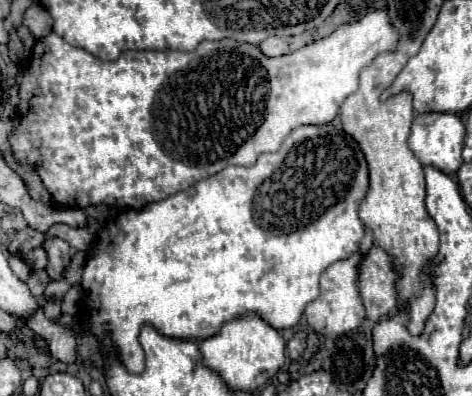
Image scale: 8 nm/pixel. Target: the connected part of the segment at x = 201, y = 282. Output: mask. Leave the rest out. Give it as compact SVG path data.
M331 123L327 125L305 125L297 127L289 133L289 137L283 141L283 147L275 153L261 153L257 163L251 167L237 167L229 165L221 173L215 173L209 179L203 179L195 183L193 187L175 193L163 201L147 205L143 211L125 211L115 217L115 221L105 223L101 233L97 235L97 243L93 245L93 253L89 253L85 271L83 271L83 289L85 289L85 307L91 313L91 323L93 323L93 333L97 337L103 337L105 331L113 333L113 341L117 343L119 357L127 365L129 373L141 373L143 371L143 349L137 341L139 329L143 323L153 325L159 333L167 337L181 337L181 339L207 339L215 335L225 321L235 319L237 315L245 311L255 311L261 315L265 321L269 321L275 329L287 329L297 325L297 321L303 315L303 309L309 301L313 301L319 295L319 277L321 273L333 265L335 261L343 261L351 257L353 253L359 251L359 243L365 235L365 227L357 215L359 203L367 195L369 189L369 169L365 155L357 141L353 141L351 135L347 135L343 129L333 127Z

